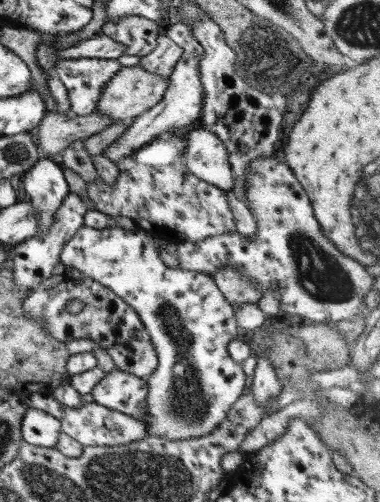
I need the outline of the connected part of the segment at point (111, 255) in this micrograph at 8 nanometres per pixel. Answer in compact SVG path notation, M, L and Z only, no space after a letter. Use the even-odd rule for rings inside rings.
M82 225L80 229L74 233L74 236L62 245L59 259L63 265L68 265L79 271L79 273L82 273L85 277L100 283L103 287L109 288L117 297L120 297L125 303L129 304L129 307L133 308L139 320L142 321L143 328L145 328L151 339L151 344L153 344L155 354L157 354L157 367L153 373L149 374L146 378L147 384L149 385L149 387L147 387L147 397L145 397L144 402L144 405L146 405L146 416L141 421L146 429L146 435L151 437L164 437L165 439L187 439L189 437L201 437L202 435L211 433L211 431L217 427L217 424L225 419L230 406L245 392L248 386L247 376L243 373L240 365L235 363L234 360L231 360L227 352L227 345L229 345L237 335L237 321L235 320L234 307L223 297L223 294L219 291L219 288L215 285L211 276L197 271L187 271L179 267L167 267L160 258L160 255L156 252L156 247L154 247L150 235L140 230L133 232L117 226L93 229L92 227Z

